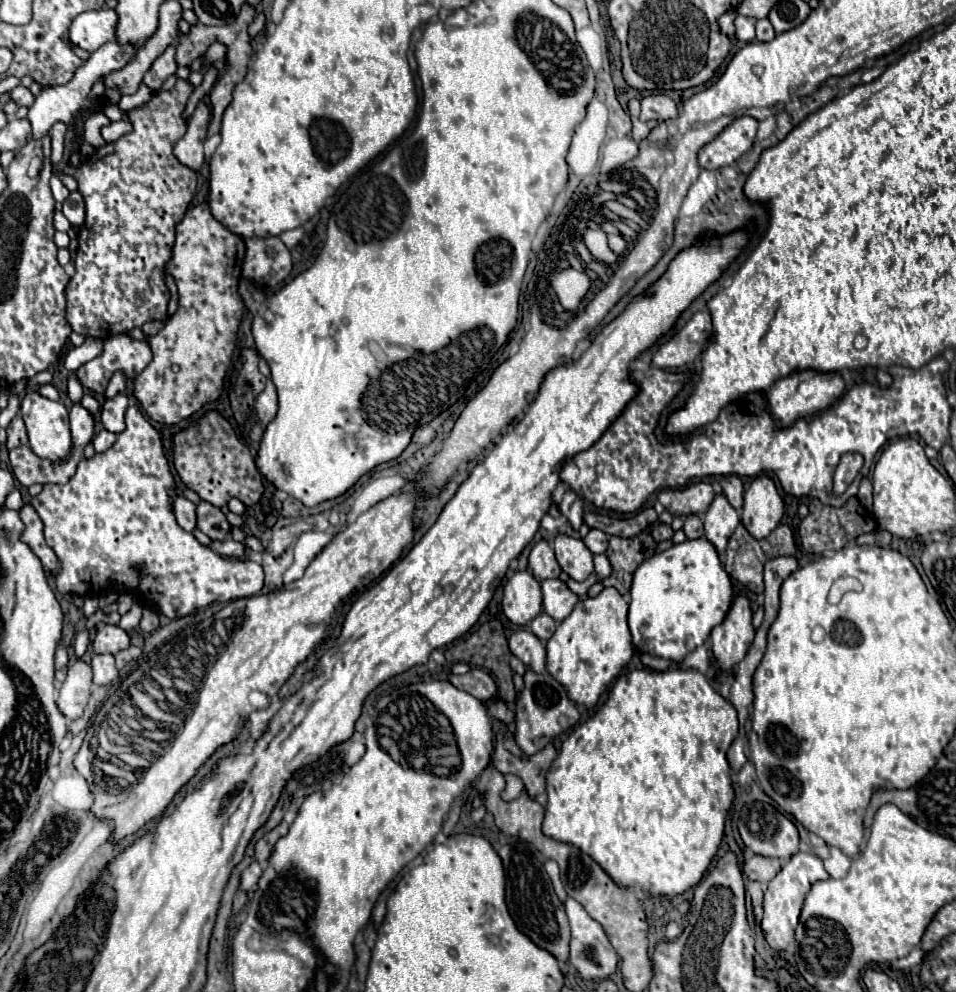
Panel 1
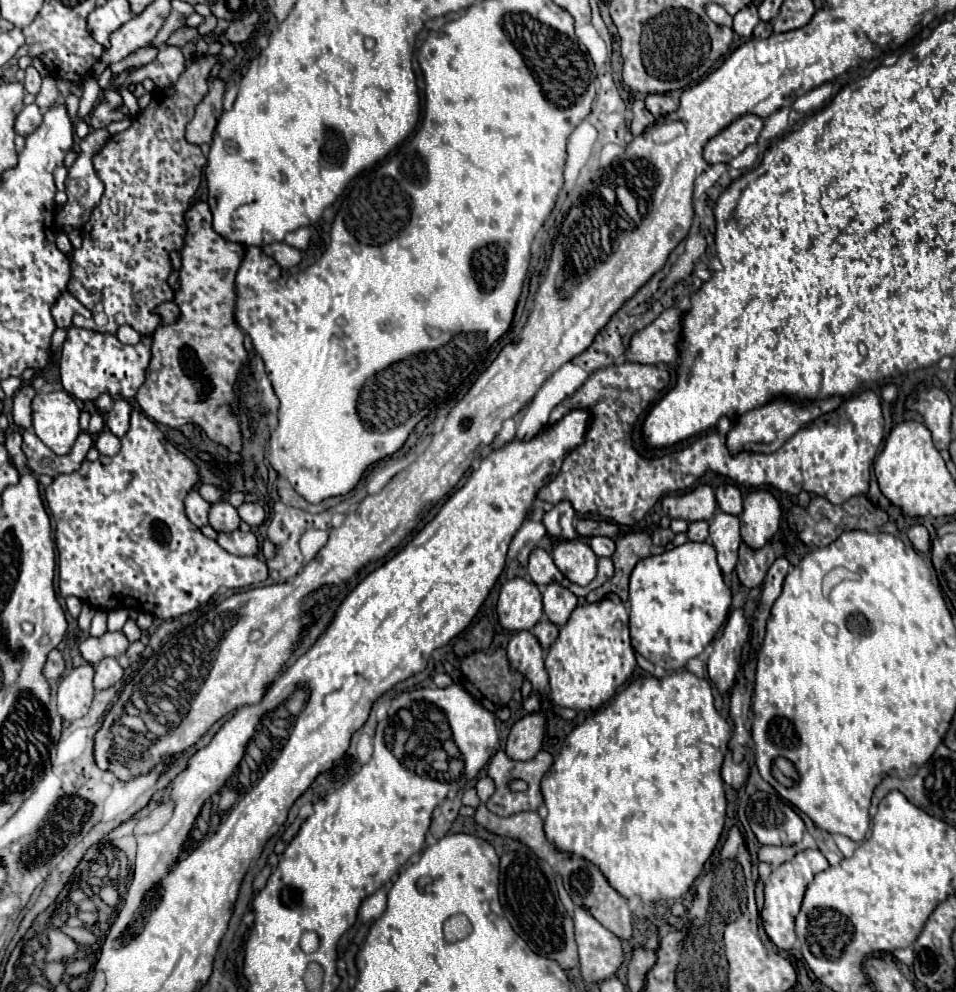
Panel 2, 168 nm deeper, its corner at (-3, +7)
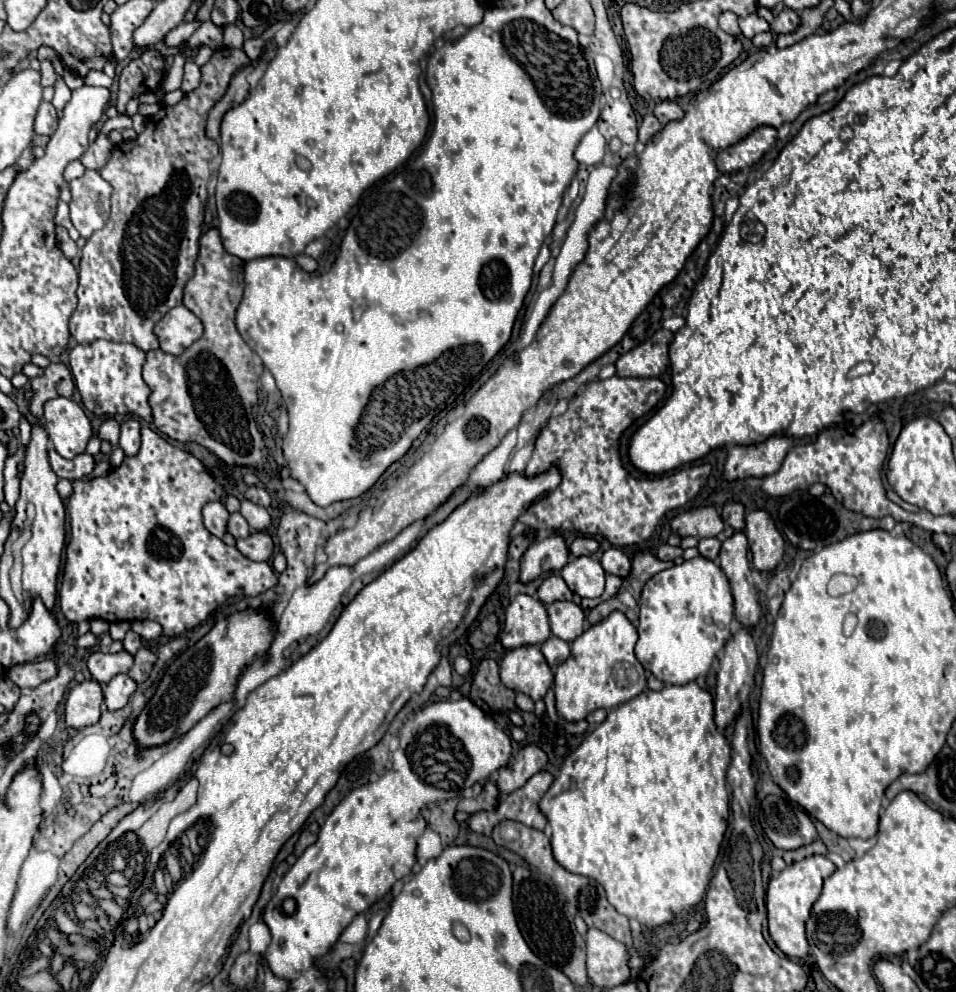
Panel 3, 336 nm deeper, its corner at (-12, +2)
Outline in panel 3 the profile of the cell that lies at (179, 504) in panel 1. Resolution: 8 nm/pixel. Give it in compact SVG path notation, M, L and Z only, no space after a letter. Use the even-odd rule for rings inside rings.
M209 502L205 508L203 508L203 522L205 522L205 528L223 538L223 534L227 532L227 520L229 520L229 512L225 508L223 502Z

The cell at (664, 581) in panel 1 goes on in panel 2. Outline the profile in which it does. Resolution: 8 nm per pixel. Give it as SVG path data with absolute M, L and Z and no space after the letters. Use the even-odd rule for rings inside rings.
M686 541L670 551L660 555L650 555L634 567L630 575L630 637L632 647L664 669L682 669L688 659L698 657L704 647L714 639L720 625L726 621L732 603L730 587L724 581L724 575L716 561L716 551L710 543L692 543Z

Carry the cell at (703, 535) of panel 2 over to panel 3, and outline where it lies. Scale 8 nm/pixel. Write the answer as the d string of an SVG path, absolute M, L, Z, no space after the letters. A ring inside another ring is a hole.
M703 538L703 540L699 540L697 550L699 550L699 554L701 554L703 558L717 560L719 550L721 550L721 542L719 542L717 538Z

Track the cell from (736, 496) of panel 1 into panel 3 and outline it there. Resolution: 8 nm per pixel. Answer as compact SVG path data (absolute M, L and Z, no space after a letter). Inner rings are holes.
M739 502L725 504L721 516L723 516L723 522L729 524L737 532L741 532L745 528L745 510L743 510L743 506Z

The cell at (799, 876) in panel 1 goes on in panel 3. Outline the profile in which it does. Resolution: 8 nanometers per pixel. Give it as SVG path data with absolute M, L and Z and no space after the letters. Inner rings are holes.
M809 856L805 860L787 865L777 876L771 878L767 886L767 918L769 918L769 936L777 948L789 958L805 958L809 944L805 938L805 920L811 914L813 902L821 894L821 886L827 876L835 872L833 862L827 856Z

